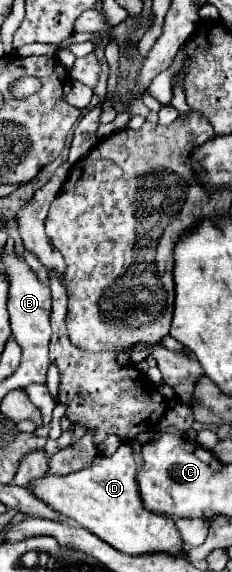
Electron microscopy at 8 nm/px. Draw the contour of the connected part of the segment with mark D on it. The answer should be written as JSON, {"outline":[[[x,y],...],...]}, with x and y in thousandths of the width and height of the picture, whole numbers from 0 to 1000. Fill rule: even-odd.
{"outline":[[[522,776],[513,787],[461,801],[461,797],[409,797],[401,811],[289,829],[289,832],[185,832],[134,843],[134,857],[151,860],[159,871],[177,871],[185,878],[203,878],[237,895],[323,909],[349,923],[401,930],[409,937],[427,937],[435,944],[453,944],[461,951],[478,951],[487,958],[504,958],[513,965],[565,969],[565,972],[608,972],[608,969],[668,969],[668,965],[703,965],[703,969],[737,969],[737,972],[789,972],[806,965],[806,955],[746,913],[746,906],[720,902],[685,902],[659,895],[634,895],[608,881],[599,871],[599,857],[582,846],[582,829],[591,829],[591,815],[573,804],[573,790],[556,776]]]}

